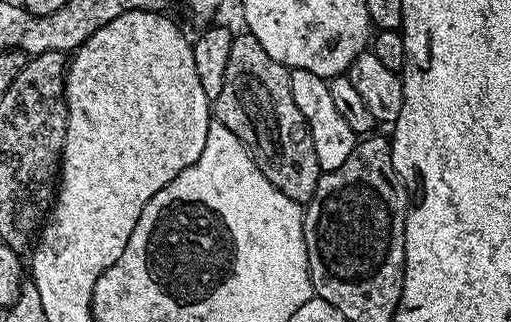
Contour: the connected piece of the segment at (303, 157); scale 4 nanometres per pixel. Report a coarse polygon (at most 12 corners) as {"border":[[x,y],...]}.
{"border":[[235,35],[212,116],[297,204],[323,171],[290,74]]}

